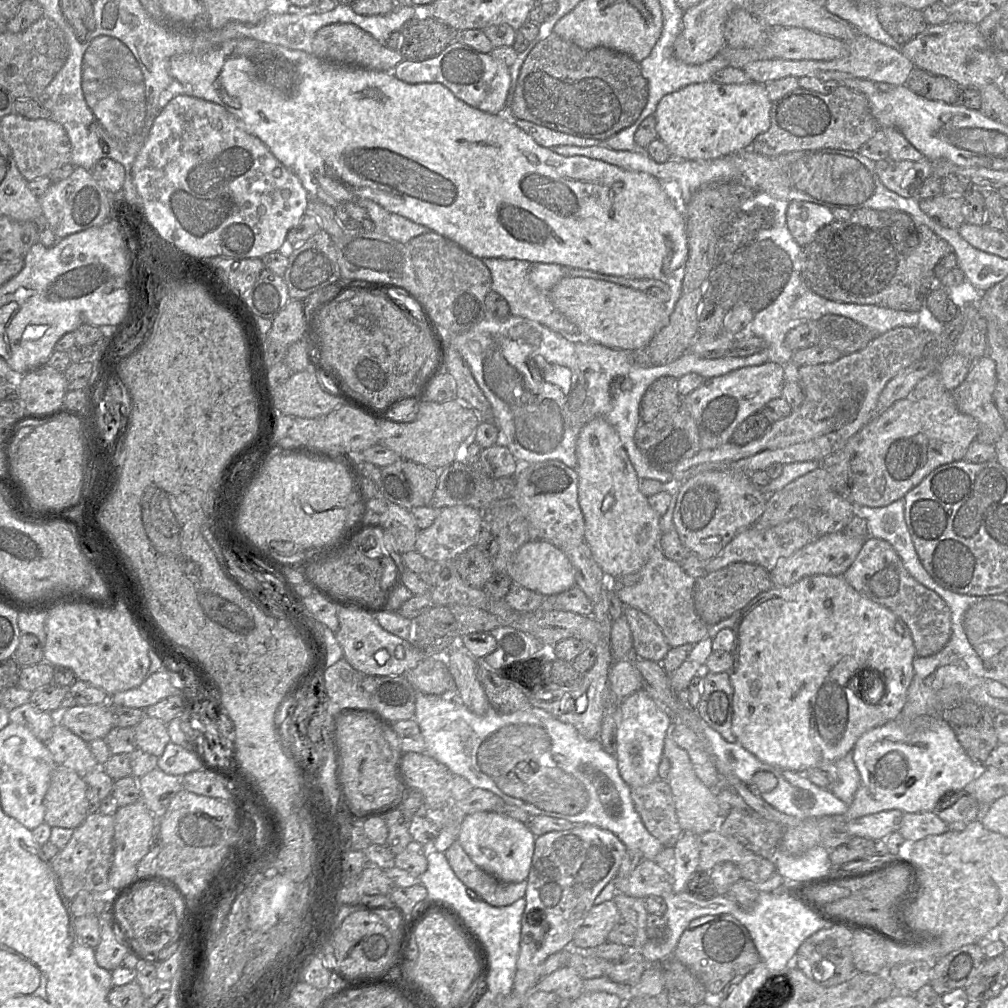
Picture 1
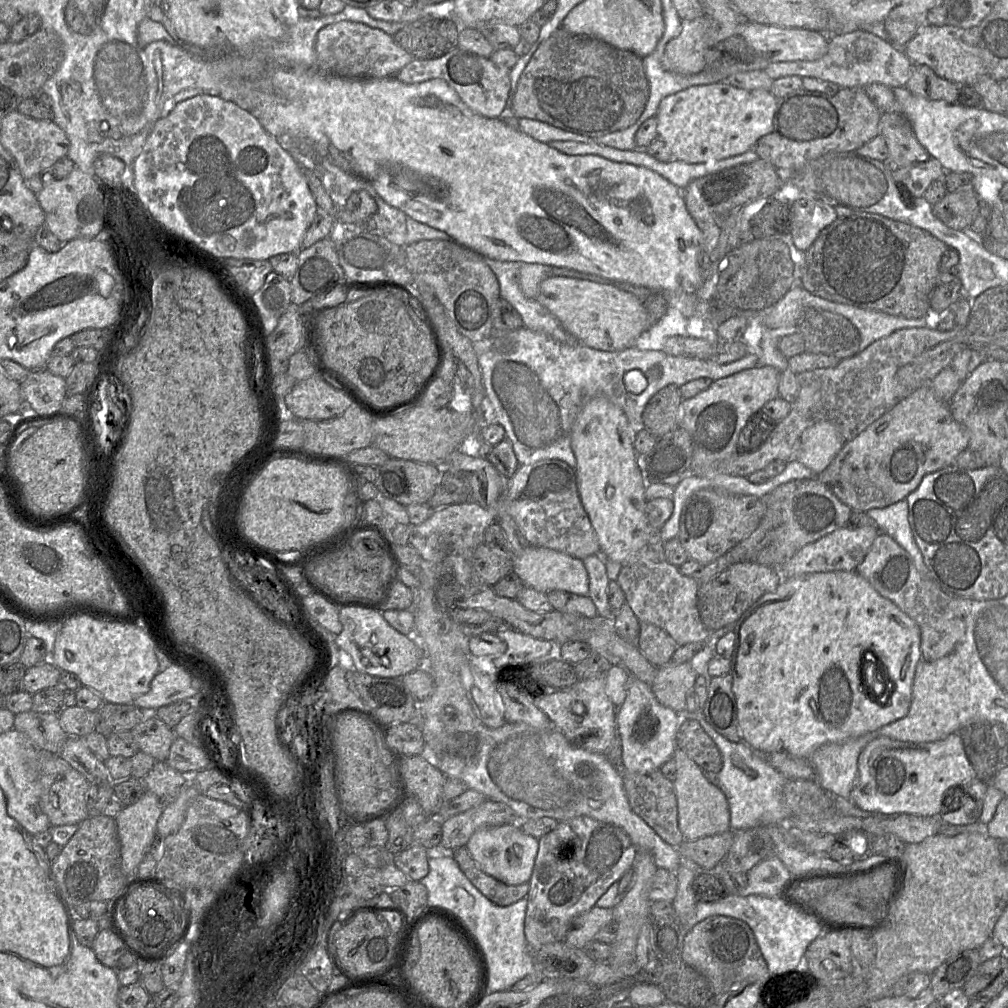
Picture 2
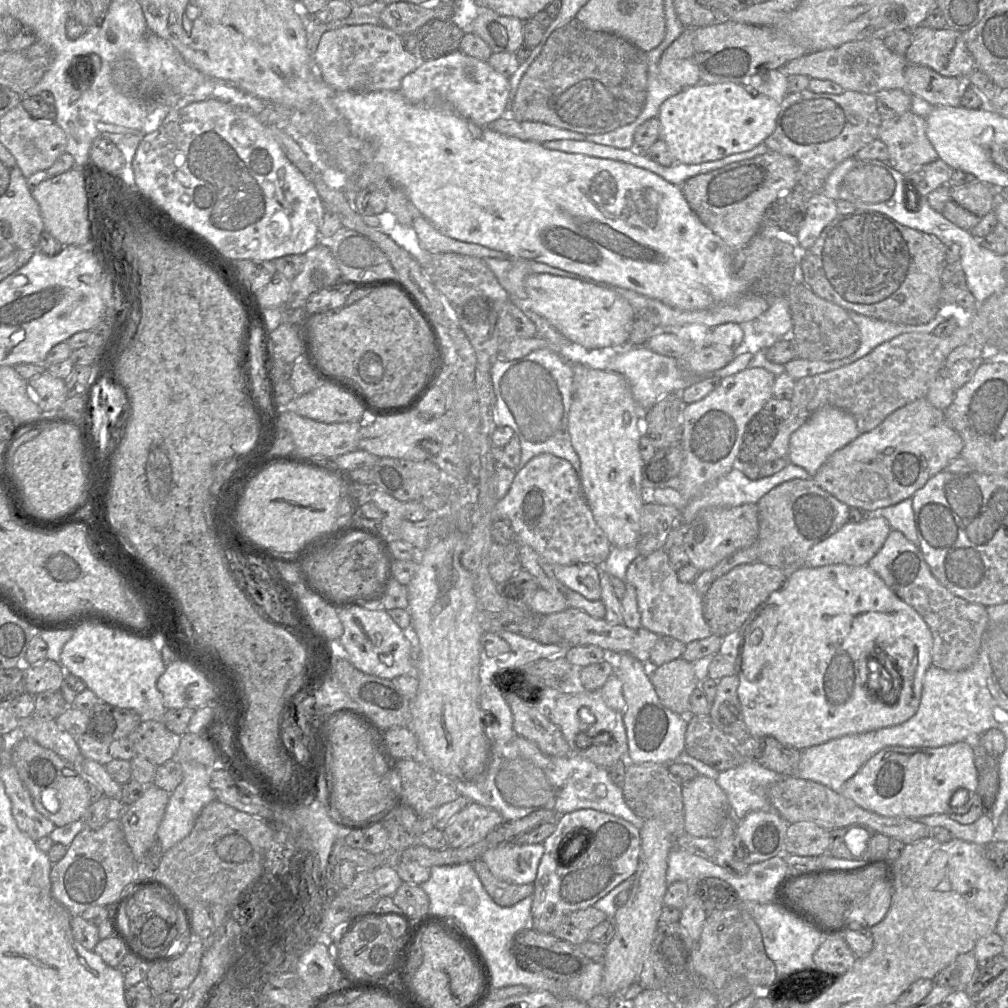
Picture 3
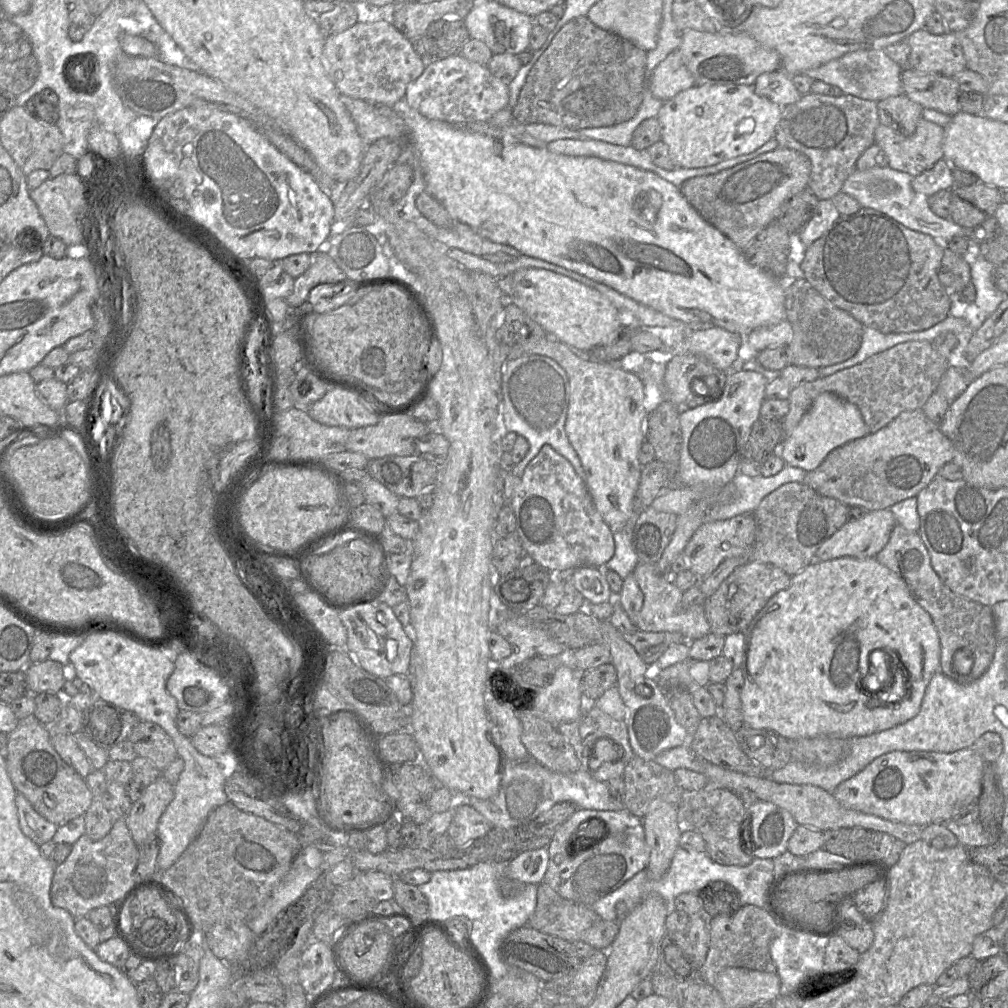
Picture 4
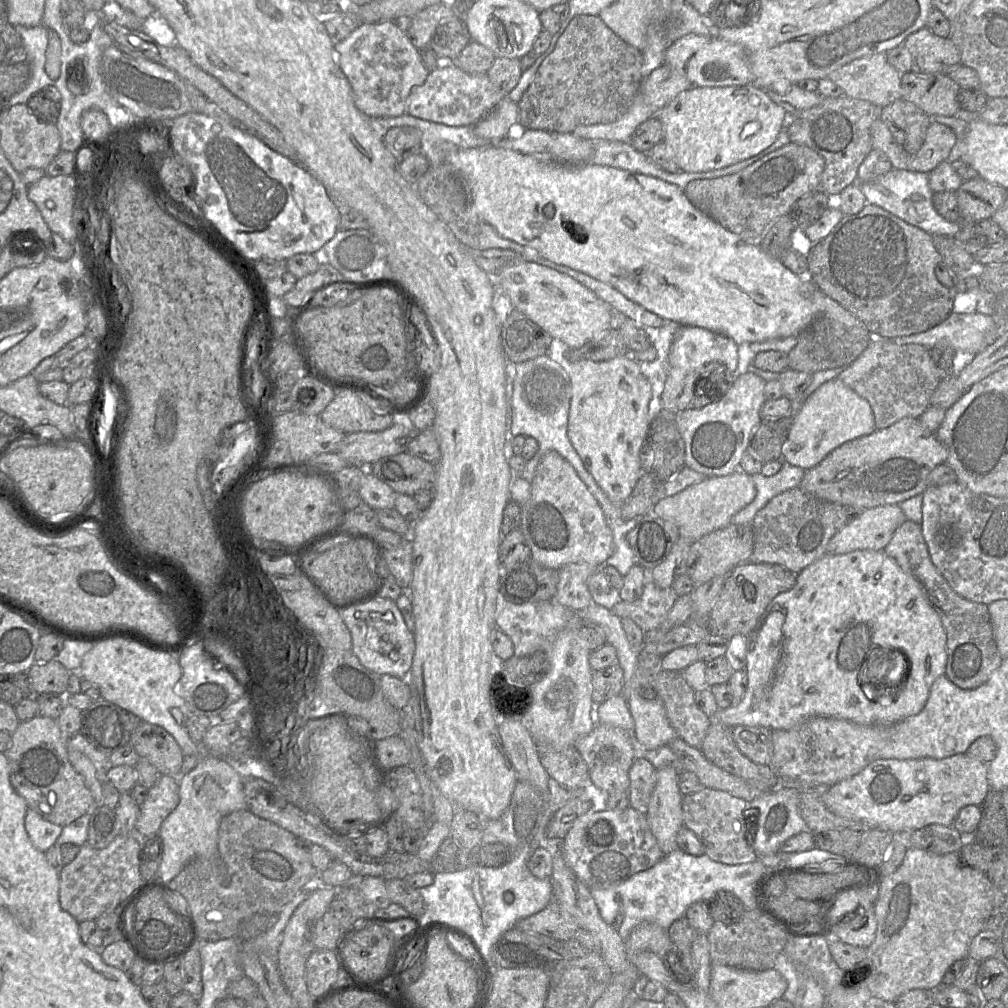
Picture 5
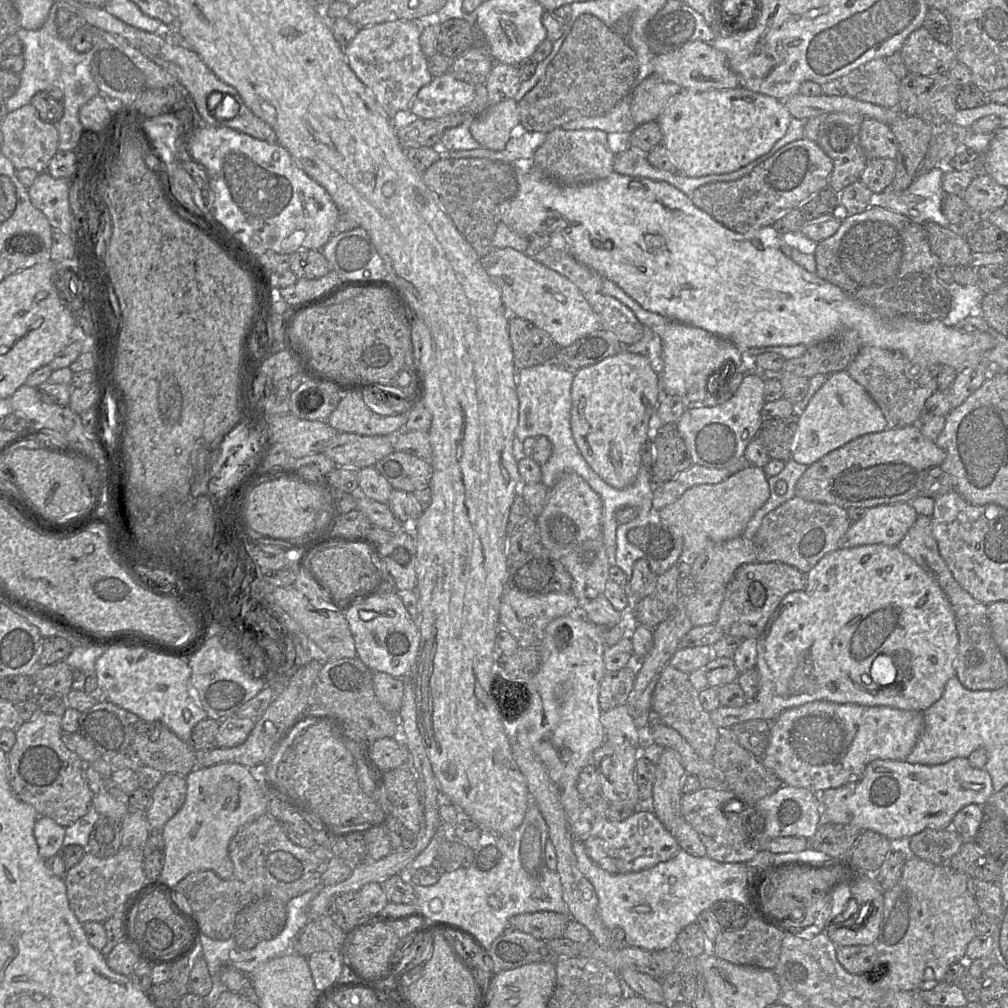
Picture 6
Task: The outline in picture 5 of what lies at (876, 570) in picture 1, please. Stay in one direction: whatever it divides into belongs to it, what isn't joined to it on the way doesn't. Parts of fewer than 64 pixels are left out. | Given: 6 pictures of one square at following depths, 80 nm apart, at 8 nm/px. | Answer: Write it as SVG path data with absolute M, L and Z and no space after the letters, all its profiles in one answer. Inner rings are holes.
M905 521L883 551L895 559L905 572L918 579L941 619L946 633L945 676L961 689L974 689L985 683L1003 662L994 640L987 605L969 601L950 587L931 561L920 524Z

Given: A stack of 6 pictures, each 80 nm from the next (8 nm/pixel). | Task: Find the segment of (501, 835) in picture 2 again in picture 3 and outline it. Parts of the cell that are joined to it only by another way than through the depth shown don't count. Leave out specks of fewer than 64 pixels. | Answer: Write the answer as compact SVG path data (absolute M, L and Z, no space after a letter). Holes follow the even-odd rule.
M502 843L485 851L481 859L500 880L514 884L533 884L543 854L543 844Z

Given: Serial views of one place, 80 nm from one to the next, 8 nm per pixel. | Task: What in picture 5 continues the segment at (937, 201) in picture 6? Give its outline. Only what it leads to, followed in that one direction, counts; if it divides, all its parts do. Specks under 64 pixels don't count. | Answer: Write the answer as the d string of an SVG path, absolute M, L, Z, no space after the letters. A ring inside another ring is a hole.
M892 169L877 178L858 183L867 204L876 205L903 221L925 232L953 237L959 229L958 222L949 222L935 210L932 203L933 191L929 187L929 173Z

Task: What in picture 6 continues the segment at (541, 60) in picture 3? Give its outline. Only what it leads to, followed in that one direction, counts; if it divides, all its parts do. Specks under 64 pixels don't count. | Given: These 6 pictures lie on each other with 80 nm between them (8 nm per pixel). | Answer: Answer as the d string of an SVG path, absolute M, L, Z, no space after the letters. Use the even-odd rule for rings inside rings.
M582 14L571 30L545 74L518 103L519 121L527 131L550 133L563 124L581 118L597 117L609 112L624 97L633 93L638 74L636 53L627 41L592 14Z

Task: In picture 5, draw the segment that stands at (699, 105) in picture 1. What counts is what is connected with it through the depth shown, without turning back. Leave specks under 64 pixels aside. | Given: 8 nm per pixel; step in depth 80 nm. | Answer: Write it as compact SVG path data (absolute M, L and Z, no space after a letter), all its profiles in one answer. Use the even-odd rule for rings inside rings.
M753 83L723 87L691 86L664 106L657 116L663 125L663 141L684 172L706 172L750 158L772 145L788 120L788 113L774 103L765 90Z

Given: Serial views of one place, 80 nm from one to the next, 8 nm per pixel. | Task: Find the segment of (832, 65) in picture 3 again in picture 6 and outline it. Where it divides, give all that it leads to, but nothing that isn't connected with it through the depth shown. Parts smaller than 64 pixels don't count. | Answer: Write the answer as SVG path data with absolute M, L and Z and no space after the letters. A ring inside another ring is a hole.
M883 58L872 59L838 79L846 95L887 109L897 109L900 79Z

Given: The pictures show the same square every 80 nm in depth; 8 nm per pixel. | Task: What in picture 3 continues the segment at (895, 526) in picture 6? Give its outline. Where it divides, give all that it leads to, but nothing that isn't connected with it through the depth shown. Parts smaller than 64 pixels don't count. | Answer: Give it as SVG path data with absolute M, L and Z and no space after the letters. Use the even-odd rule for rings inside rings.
M867 515L867 518L859 523L846 522L835 533L809 550L804 566L817 568L834 564L846 564L850 566L866 565L882 548L890 531L891 527L883 517Z

